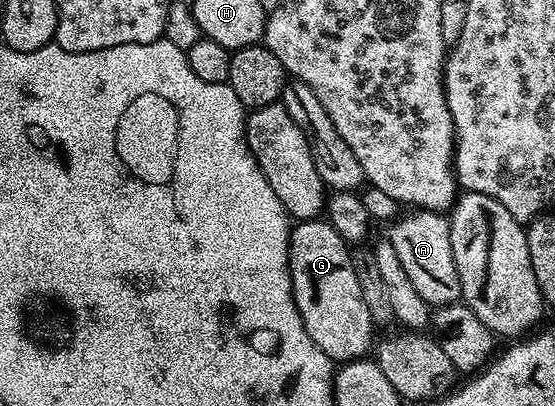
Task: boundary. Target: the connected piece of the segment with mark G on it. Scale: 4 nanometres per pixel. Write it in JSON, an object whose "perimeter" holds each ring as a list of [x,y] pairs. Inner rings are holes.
{"perimeter":[[[324,218],[303,219],[292,224],[289,233],[289,276],[293,300],[299,309],[299,317],[303,317],[303,329],[307,329],[307,337],[311,337],[311,341],[334,361],[360,359],[371,351],[369,323],[353,308],[361,303],[361,279],[349,260],[349,251],[350,244],[339,237],[339,233],[335,233],[335,229]]]}

